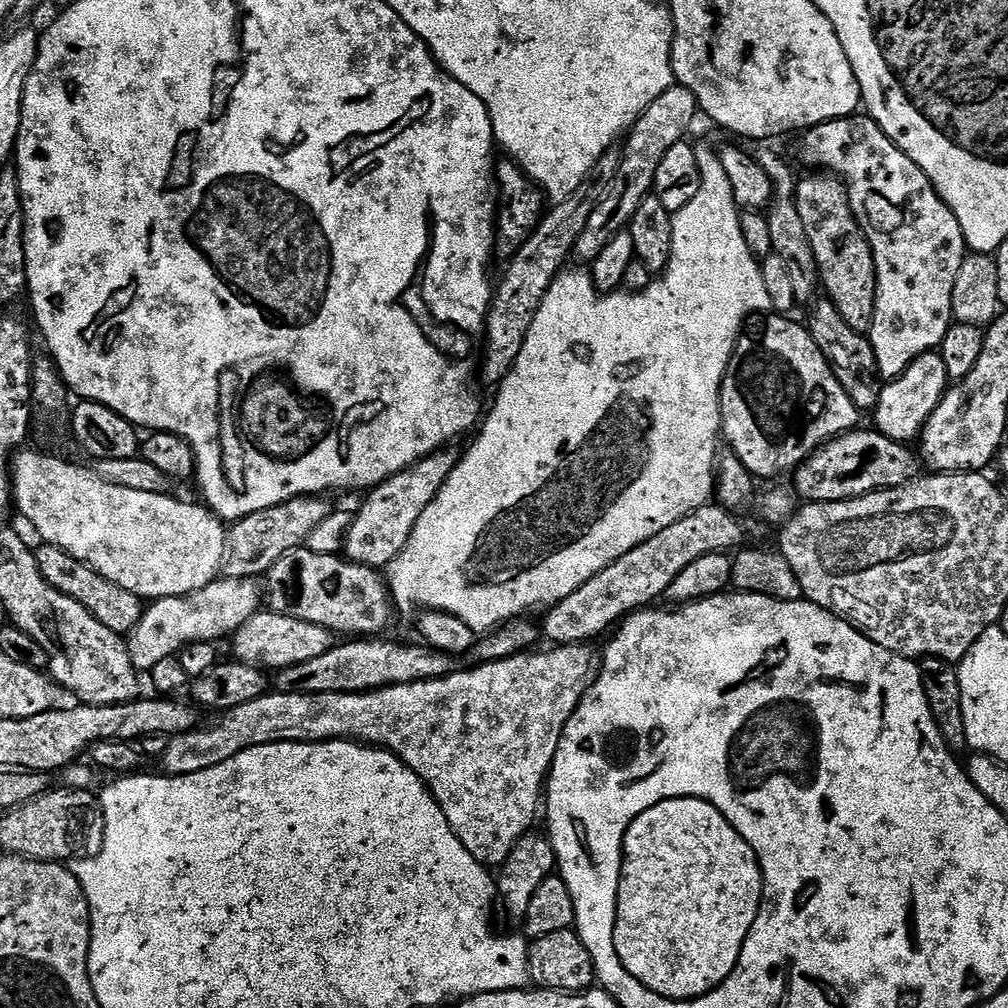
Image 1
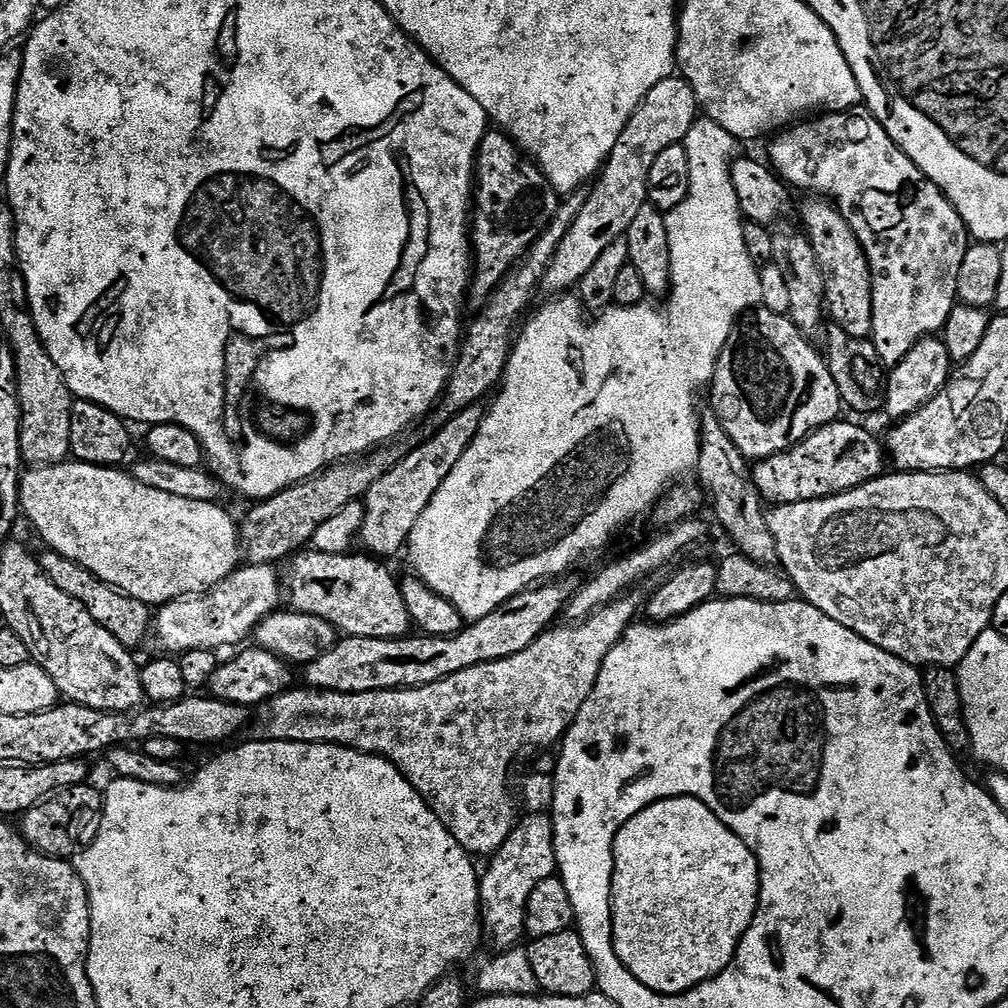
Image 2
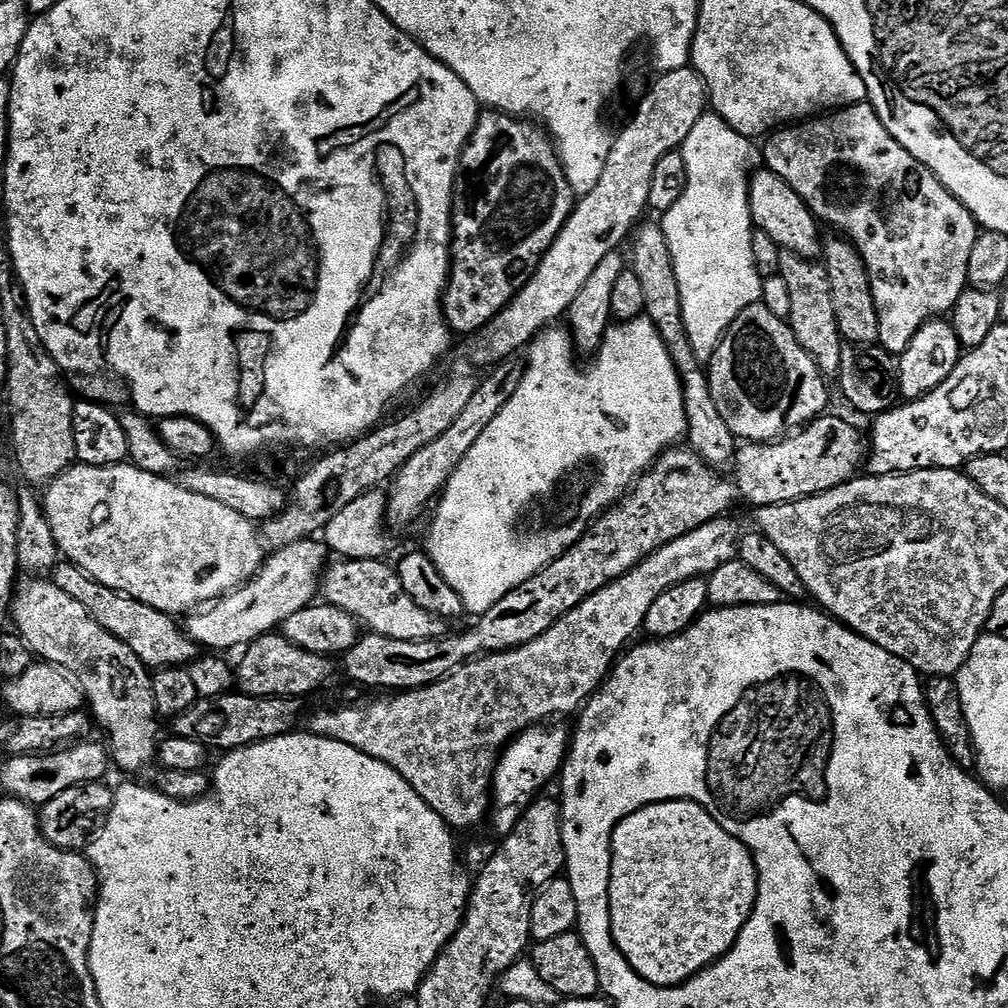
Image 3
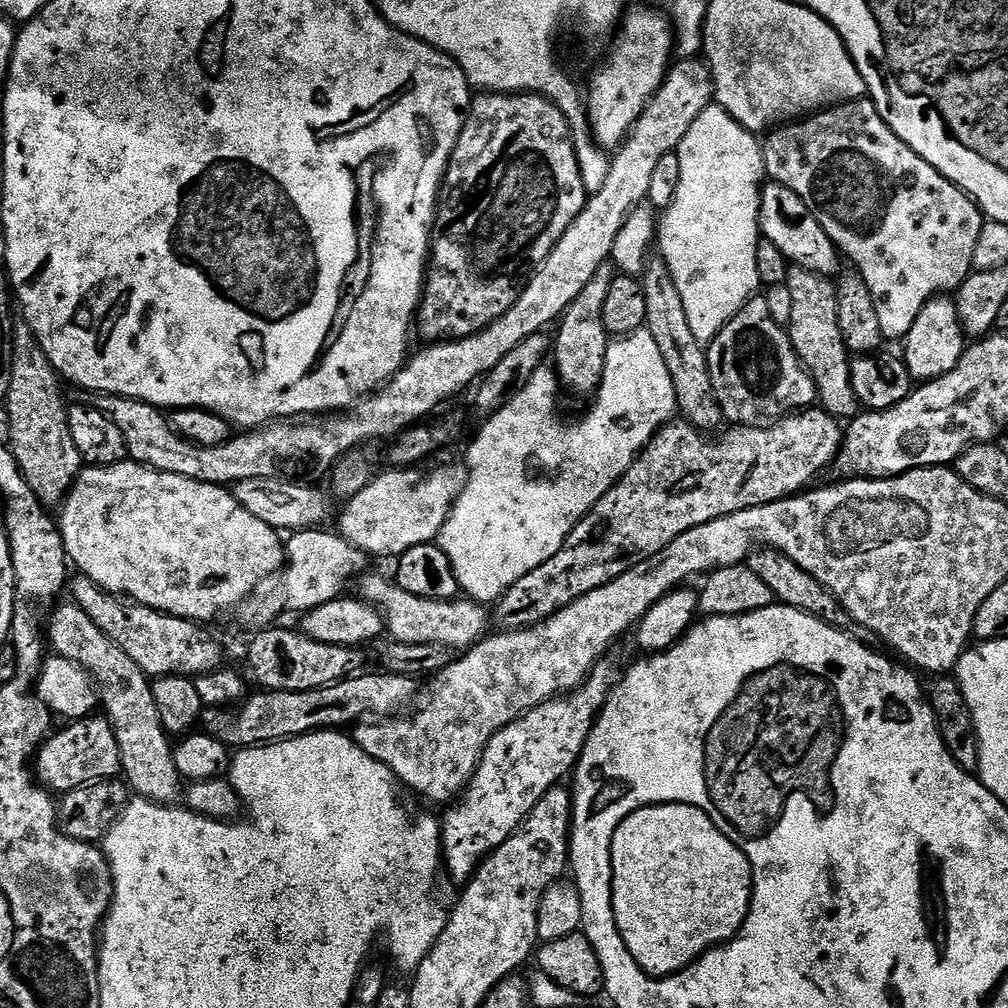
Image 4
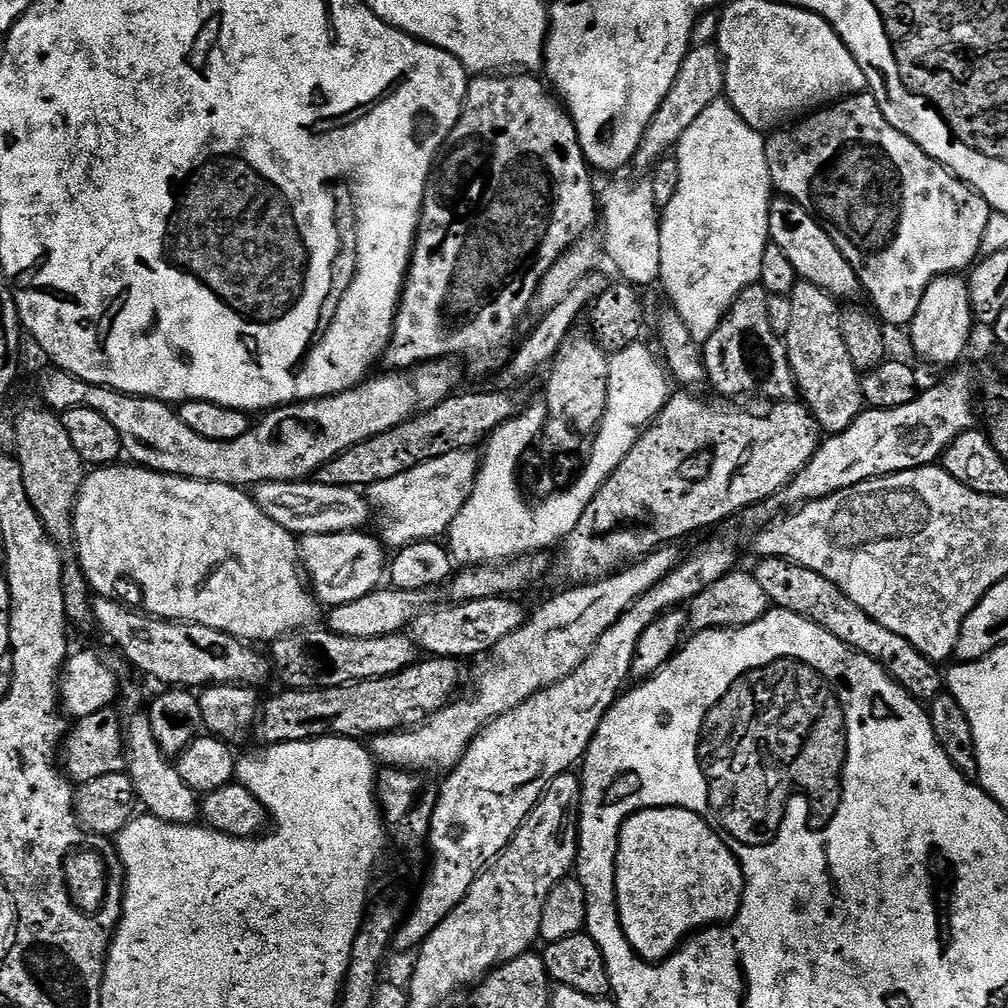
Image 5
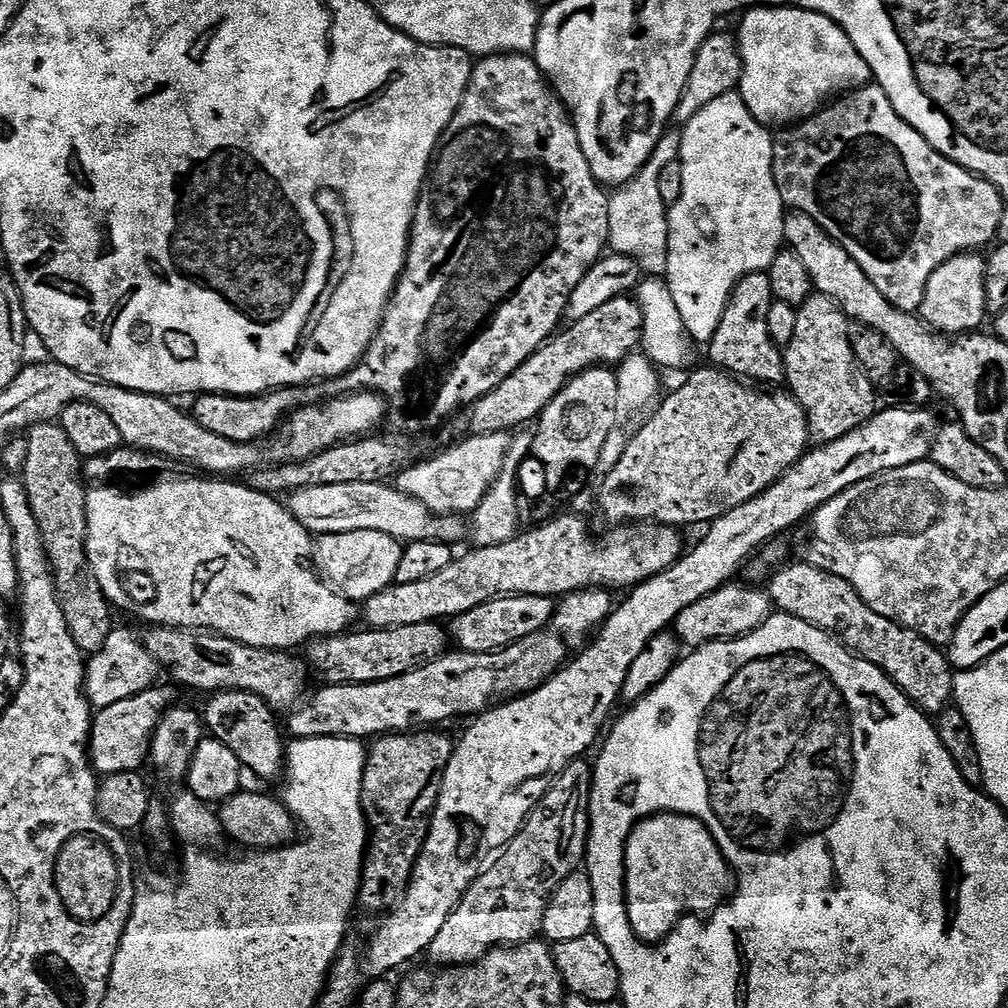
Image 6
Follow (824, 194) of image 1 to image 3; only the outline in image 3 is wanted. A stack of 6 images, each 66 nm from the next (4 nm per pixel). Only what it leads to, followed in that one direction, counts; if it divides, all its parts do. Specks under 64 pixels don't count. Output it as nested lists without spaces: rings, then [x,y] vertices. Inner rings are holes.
[[[836,238],[840,240],[825,239],[822,244],[822,263],[828,270],[830,278],[830,295],[834,298],[834,318],[838,318],[838,330],[840,336],[849,344],[875,345],[880,338],[880,327],[878,326],[878,310],[874,306],[874,294],[870,286],[870,274],[866,270],[866,262],[851,240],[847,238]]]

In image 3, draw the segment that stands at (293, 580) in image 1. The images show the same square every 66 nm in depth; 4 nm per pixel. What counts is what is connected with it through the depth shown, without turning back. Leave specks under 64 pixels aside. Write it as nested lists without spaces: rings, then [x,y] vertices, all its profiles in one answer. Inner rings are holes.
[[[383,559],[344,560],[336,563],[340,564],[333,563],[320,582],[319,595],[323,603],[346,610],[346,614],[350,614],[369,633],[378,636],[395,640],[435,640],[445,635],[445,621],[436,613],[418,606],[418,602],[406,594],[406,586],[402,586],[400,573],[393,565],[391,568],[384,564],[388,562]]]

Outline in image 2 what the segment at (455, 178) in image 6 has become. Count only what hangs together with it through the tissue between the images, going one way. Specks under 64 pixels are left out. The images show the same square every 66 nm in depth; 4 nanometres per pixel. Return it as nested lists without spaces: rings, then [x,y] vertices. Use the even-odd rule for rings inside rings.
[[[489,130],[484,133],[480,151],[476,153],[474,173],[474,203],[470,209],[470,239],[474,253],[474,271],[470,281],[470,300],[484,306],[499,288],[508,273],[523,260],[535,241],[550,226],[560,208],[561,193],[552,189],[544,171],[522,151],[507,132]]]

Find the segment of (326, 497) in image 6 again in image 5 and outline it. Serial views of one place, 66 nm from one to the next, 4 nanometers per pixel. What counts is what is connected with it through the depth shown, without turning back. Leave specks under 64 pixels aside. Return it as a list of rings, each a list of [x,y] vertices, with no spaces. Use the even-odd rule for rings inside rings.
[[[271,480],[254,488],[257,506],[278,526],[297,537],[325,536],[335,532],[355,532],[365,527],[368,515],[374,512],[367,495],[359,488],[343,488],[315,482]]]

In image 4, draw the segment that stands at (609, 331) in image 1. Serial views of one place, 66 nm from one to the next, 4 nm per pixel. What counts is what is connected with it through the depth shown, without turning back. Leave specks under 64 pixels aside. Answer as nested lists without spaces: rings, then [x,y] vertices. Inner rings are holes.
[[[717,107],[698,114],[686,138],[682,138],[678,155],[682,162],[682,182],[678,182],[674,202],[663,209],[659,217],[658,252],[670,266],[678,294],[682,294],[682,306],[686,306],[686,318],[690,318],[694,338],[711,342],[728,325],[728,320],[742,310],[744,303],[757,295],[761,287],[758,246],[762,239],[760,189],[766,180],[764,150],[753,133],[747,132],[725,108]],[[616,338],[609,343],[602,382],[594,393],[596,401],[593,402],[592,409],[585,414],[584,420],[576,420],[573,424],[567,424],[566,421],[560,420],[559,414],[556,413],[556,403],[560,400],[562,385],[555,371],[551,367],[545,366],[534,370],[534,378],[530,378],[530,382],[526,382],[523,390],[518,394],[514,394],[514,398],[509,404],[491,413],[485,419],[488,421],[481,426],[480,433],[473,438],[472,445],[468,448],[468,464],[466,463],[468,481],[462,490],[462,494],[456,500],[455,506],[452,507],[452,513],[448,515],[448,521],[444,524],[444,529],[440,531],[438,537],[440,548],[446,554],[446,558],[450,558],[450,566],[454,570],[456,580],[460,583],[461,593],[467,599],[474,600],[476,603],[485,606],[495,605],[500,597],[504,595],[504,591],[510,586],[514,586],[514,582],[518,582],[518,578],[530,574],[530,570],[534,570],[538,566],[545,564],[550,558],[554,558],[554,554],[558,554],[558,550],[562,550],[566,538],[576,529],[581,518],[624,477],[626,470],[630,470],[630,466],[634,463],[636,457],[656,437],[656,433],[677,415],[678,409],[676,406],[676,395],[674,394],[674,382],[670,382],[666,378],[656,380],[658,357],[655,347],[628,348],[628,344],[629,341],[624,338]],[[531,468],[540,476],[534,477],[528,484],[528,471]]]

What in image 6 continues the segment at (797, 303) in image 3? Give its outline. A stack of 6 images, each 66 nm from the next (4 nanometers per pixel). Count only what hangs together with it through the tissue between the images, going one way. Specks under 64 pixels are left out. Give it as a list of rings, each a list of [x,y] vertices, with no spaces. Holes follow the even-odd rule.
[[[813,294],[796,308],[794,338],[783,349],[784,380],[802,406],[808,419],[808,435],[817,445],[834,442],[862,426],[877,407],[877,389],[872,389],[873,381],[856,363],[854,350],[850,350],[849,323],[833,300]]]

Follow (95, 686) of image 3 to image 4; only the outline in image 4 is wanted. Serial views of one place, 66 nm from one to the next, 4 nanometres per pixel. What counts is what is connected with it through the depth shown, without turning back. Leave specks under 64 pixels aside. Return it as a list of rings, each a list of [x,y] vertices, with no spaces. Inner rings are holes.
[[[64,602],[59,605],[60,609],[52,616],[52,621],[46,624],[46,640],[50,645],[51,651],[55,655],[72,660],[75,664],[83,666],[92,679],[98,685],[98,696],[102,701],[103,715],[108,717],[114,730],[114,738],[118,738],[118,750],[120,751],[120,766],[123,779],[126,781],[129,789],[137,797],[145,800],[152,800],[155,804],[172,806],[181,799],[182,796],[182,777],[178,774],[176,763],[174,762],[174,744],[168,735],[168,731],[162,726],[162,718],[158,714],[157,703],[154,702],[152,693],[153,681],[145,672],[140,669],[138,662],[122,650],[76,604]]]

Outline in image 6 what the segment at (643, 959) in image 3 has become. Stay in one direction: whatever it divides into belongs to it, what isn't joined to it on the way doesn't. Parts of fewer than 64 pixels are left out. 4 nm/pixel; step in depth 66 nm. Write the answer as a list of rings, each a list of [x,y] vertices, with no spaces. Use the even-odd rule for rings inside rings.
[[[666,812],[640,821],[624,843],[624,903],[628,906],[630,926],[645,944],[659,944],[674,930],[682,917],[689,914],[711,914],[729,899],[734,888],[732,869],[714,842],[710,830],[692,816]]]

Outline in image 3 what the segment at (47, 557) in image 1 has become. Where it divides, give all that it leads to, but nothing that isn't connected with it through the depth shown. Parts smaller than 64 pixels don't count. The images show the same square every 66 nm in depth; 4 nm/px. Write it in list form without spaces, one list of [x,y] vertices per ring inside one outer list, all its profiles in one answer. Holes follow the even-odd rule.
[[[61,562],[54,569],[54,583],[58,590],[66,590],[70,598],[74,598],[86,606],[86,610],[98,622],[98,626],[105,628],[114,638],[118,638],[136,657],[147,664],[149,669],[159,670],[188,666],[198,656],[198,645],[188,637],[187,631],[175,624],[173,617],[166,612],[154,610],[154,606],[146,606],[146,602],[131,600],[121,592],[110,590],[102,586],[89,572],[84,572],[77,564]]]

